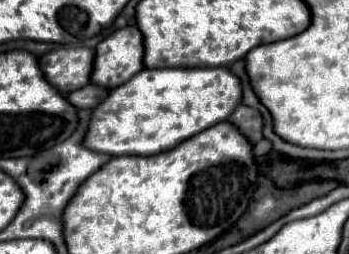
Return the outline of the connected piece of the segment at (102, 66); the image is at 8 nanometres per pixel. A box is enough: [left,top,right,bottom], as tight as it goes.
[92,25,144,87]

